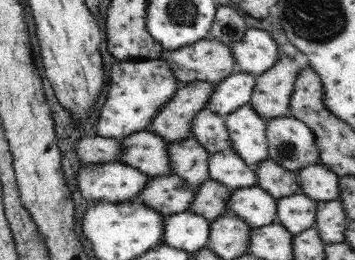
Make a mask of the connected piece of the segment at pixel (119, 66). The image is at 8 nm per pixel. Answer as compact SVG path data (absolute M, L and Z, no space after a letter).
M153 59L114 62L107 85L106 100L100 108L100 114L92 132L109 139L121 140L134 132L146 131L152 118L176 94L181 82L167 62Z

